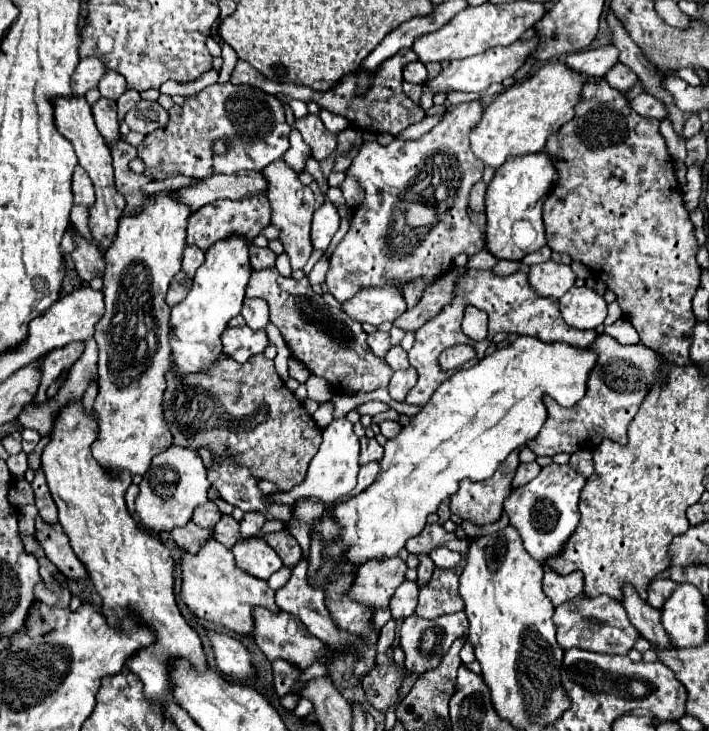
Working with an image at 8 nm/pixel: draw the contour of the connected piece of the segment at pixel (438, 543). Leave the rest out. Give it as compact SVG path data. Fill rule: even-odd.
M425 525L425 531L421 531L421 535L413 537L413 547L405 547L409 553L429 553L435 547L449 547L451 551L457 551L461 555L465 555L469 551L471 539L457 539L455 533L445 531L441 525Z

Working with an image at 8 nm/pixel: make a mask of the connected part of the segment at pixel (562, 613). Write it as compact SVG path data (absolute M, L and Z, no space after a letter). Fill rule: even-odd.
M579 595L577 599L571 599L569 603L563 603L555 609L553 617L557 625L557 643L561 649L587 649L587 651L599 651L599 653L615 653L615 655L627 655L629 649L633 649L639 631L631 625L625 607L621 603L615 603L607 595L599 595L595 599L585 599Z

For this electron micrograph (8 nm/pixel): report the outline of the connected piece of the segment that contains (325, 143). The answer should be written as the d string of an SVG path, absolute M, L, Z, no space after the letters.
M309 113L301 119L295 119L293 127L297 127L297 131L303 135L305 143L311 147L313 157L317 161L323 161L325 157L329 157L331 151L337 147L337 135L327 131L317 115Z

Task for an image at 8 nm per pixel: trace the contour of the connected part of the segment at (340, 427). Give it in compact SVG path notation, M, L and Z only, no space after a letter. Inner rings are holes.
M339 417L333 419L325 429L323 429L323 443L317 451L317 455L313 457L305 483L293 487L289 493L277 493L271 495L273 501L281 501L281 503L295 503L299 497L307 497L307 495L315 495L319 499L323 499L325 503L331 503L333 499L339 499L343 495L347 495L355 483L357 483L357 471L359 471L359 439L353 433L353 423L347 417Z

